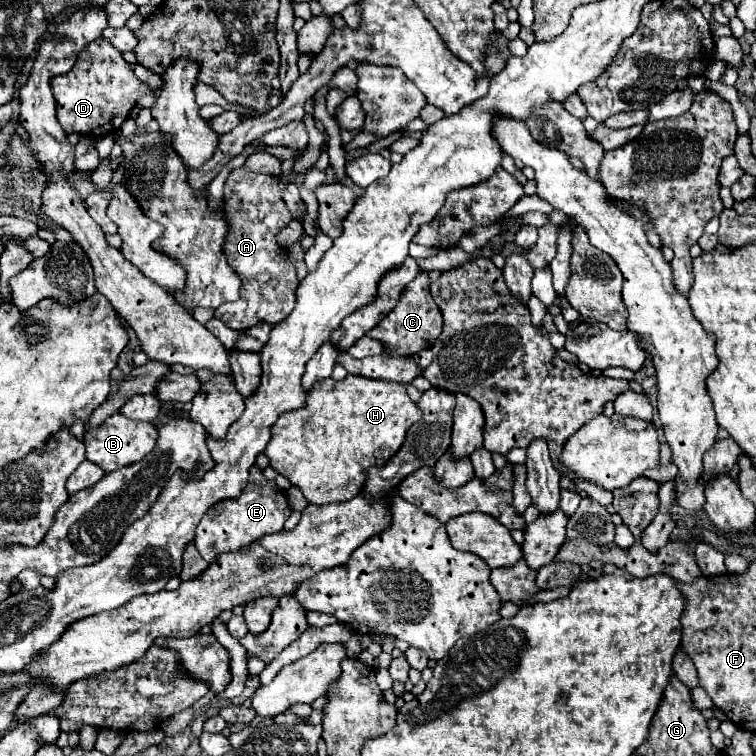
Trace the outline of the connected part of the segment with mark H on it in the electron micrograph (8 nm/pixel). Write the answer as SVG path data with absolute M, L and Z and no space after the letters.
M350 374L340 382L326 378L308 392L306 406L286 412L276 420L272 438L266 446L266 456L270 458L270 466L298 486L310 504L344 502L362 492L368 468L384 466L402 446L408 428L420 418L422 410L408 398L406 386L398 382L366 380L364 376Z

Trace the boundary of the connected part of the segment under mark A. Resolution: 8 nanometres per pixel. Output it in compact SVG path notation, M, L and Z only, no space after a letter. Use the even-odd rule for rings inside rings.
M244 166L232 170L224 186L224 218L230 230L226 234L222 252L242 280L240 300L236 302L240 310L236 310L236 316L252 316L252 322L248 322L252 326L258 322L278 324L286 320L296 304L294 292L298 288L298 278L296 268L288 258L288 252L280 248L274 240L274 236L292 220L282 200L278 178L250 172ZM256 310L260 310L258 320Z

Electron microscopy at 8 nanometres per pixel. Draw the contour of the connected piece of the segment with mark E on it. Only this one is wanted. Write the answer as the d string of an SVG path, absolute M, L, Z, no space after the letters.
M252 478L246 484L246 488L242 490L242 494L234 500L222 500L218 504L214 504L214 508L210 508L210 512L206 512L206 516L200 520L198 528L196 528L196 538L194 544L198 548L198 552L202 554L202 558L206 562L212 562L214 558L218 558L224 552L236 552L238 548L244 548L246 544L272 534L272 532L280 532L284 528L286 518L290 516L290 506L284 498L284 494L280 492L280 488L262 478Z

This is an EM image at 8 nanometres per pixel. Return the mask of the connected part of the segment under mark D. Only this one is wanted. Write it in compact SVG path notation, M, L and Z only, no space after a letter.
M104 38L90 42L80 54L74 68L68 74L56 76L52 80L58 122L66 132L80 136L104 138L120 130L122 122L128 118L130 110L136 106L136 100L142 94L150 92L146 82L140 82L130 64L124 62L122 52L108 44Z

